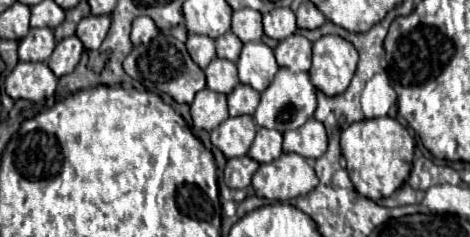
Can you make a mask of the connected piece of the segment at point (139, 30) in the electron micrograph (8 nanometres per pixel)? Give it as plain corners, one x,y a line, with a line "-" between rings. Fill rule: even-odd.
137,17
133,31
131,31
131,41
133,41
133,45
141,45
141,43
151,41
157,33
159,33
159,29
149,17

